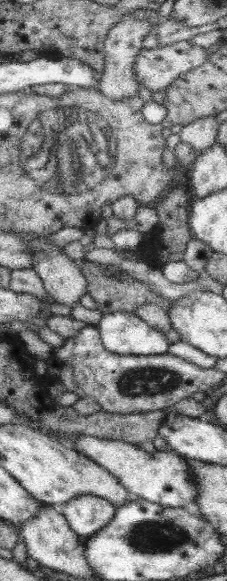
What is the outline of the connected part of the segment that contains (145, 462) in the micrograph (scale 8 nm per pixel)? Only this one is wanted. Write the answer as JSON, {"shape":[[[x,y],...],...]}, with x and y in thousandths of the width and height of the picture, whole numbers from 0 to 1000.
{"shape":[[[352,747],[322,756],[322,771],[515,821],[529,835],[542,835],[595,861],[639,859],[722,873],[806,874],[819,866],[846,866],[868,857],[868,838],[819,797],[828,792],[767,775],[687,775],[661,781],[617,768],[546,757],[441,756],[379,747]]]}

